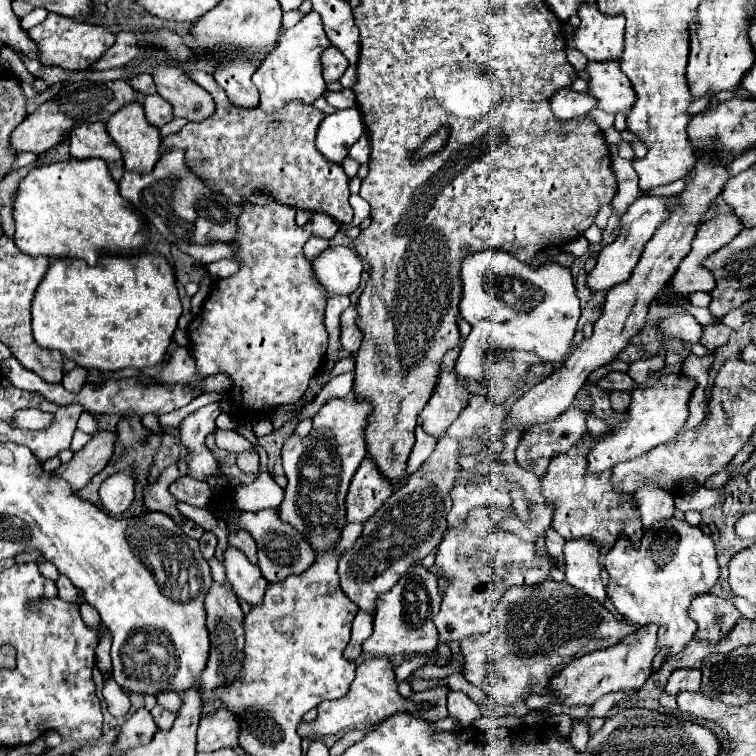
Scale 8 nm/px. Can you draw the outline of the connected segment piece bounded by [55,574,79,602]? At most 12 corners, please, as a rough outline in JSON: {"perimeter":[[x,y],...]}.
{"perimeter":[[63,574],[57,578],[59,598],[79,600],[75,586]]}

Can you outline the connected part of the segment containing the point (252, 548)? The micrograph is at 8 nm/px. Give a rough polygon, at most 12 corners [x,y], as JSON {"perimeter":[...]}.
{"perimeter":[[229,532],[229,544],[257,564],[257,546],[247,532]]}

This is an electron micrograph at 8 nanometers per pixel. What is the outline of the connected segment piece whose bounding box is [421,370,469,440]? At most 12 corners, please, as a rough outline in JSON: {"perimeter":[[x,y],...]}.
{"perimeter":[[441,370],[421,412],[421,426],[443,438],[467,406],[455,372]]}

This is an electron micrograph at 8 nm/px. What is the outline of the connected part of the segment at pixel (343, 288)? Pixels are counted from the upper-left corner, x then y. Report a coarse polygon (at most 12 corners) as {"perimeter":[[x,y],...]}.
{"perimeter":[[347,246],[313,260],[327,294],[351,294],[363,264]]}

